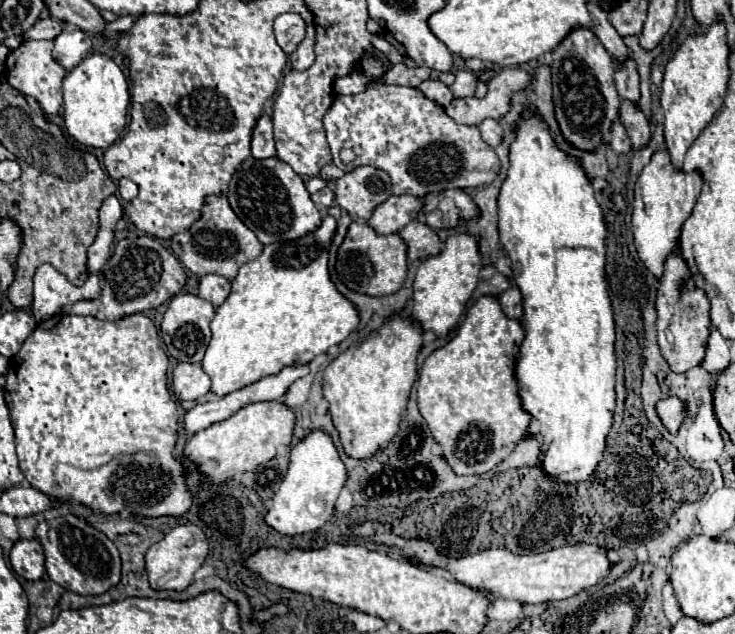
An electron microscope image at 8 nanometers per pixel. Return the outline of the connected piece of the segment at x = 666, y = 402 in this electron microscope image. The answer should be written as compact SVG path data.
M670 395L670 397L660 399L660 401L656 403L656 413L658 413L662 425L664 425L672 435L678 433L678 429L680 429L680 425L682 425L682 419L684 419L684 411L686 411L686 407L684 407L682 399L676 397L676 395Z

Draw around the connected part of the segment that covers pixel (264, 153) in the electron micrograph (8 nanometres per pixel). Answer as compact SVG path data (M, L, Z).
M262 115L252 131L252 157L254 159L268 159L276 157L276 147L274 147L274 135L272 135L272 121L268 115Z

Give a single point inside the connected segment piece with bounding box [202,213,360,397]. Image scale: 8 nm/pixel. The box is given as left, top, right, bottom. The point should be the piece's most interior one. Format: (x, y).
(283, 309)

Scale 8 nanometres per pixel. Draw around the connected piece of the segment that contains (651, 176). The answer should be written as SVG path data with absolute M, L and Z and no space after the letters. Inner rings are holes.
M656 151L652 161L642 169L634 187L634 209L632 209L632 233L638 257L646 269L660 279L664 271L664 261L674 253L680 239L680 229L690 217L696 199L700 195L702 179L698 173L674 171L668 151Z

